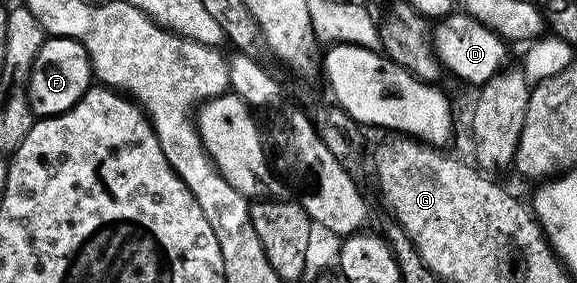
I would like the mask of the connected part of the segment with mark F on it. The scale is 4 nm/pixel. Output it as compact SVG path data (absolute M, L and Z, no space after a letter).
M45 38L34 57L34 63L28 74L26 88L28 108L36 117L60 115L62 112L70 110L87 93L93 79L87 51L79 41L67 38Z

